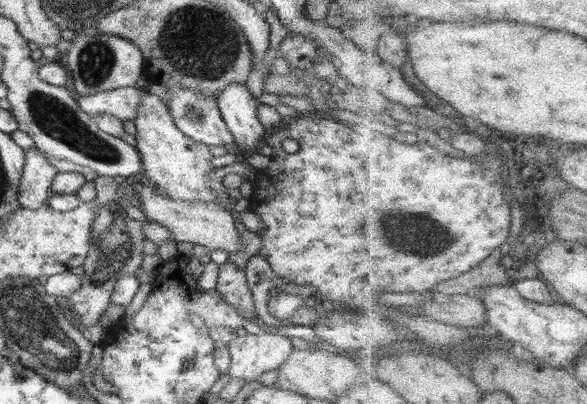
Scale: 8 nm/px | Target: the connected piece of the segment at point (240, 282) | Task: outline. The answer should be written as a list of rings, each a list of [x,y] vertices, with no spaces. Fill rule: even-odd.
[[[225,263],[218,265],[217,292],[223,300],[239,311],[240,317],[252,321],[252,317],[258,317],[253,300],[253,294],[248,288],[245,270],[241,270],[234,264]]]

